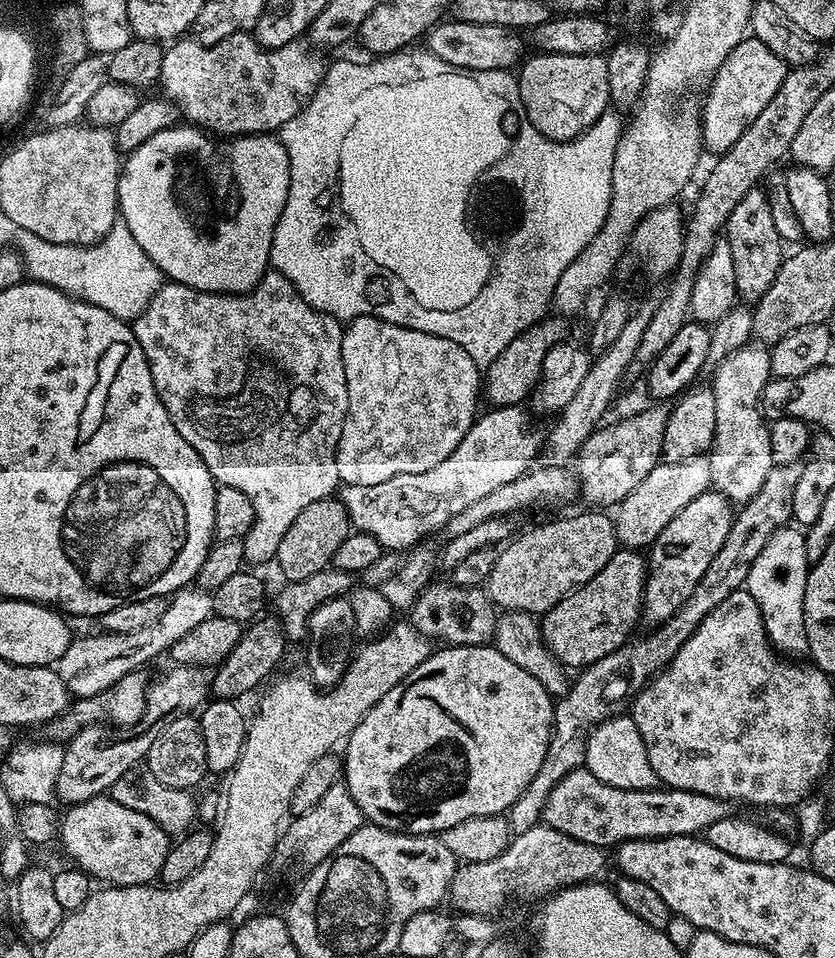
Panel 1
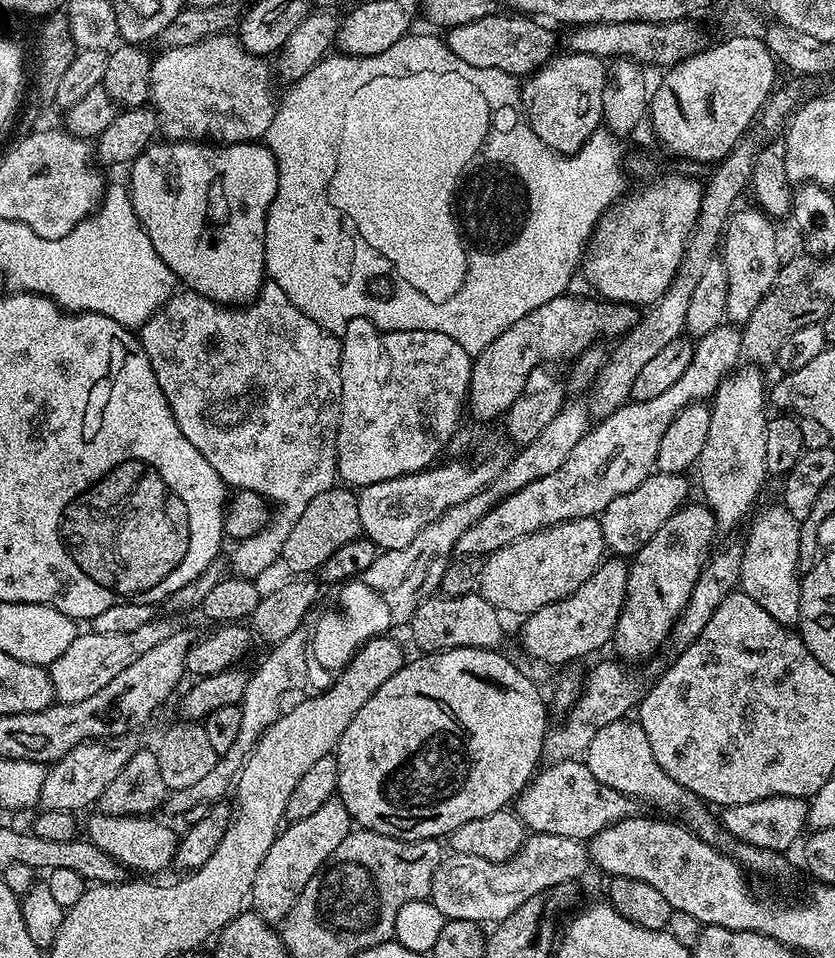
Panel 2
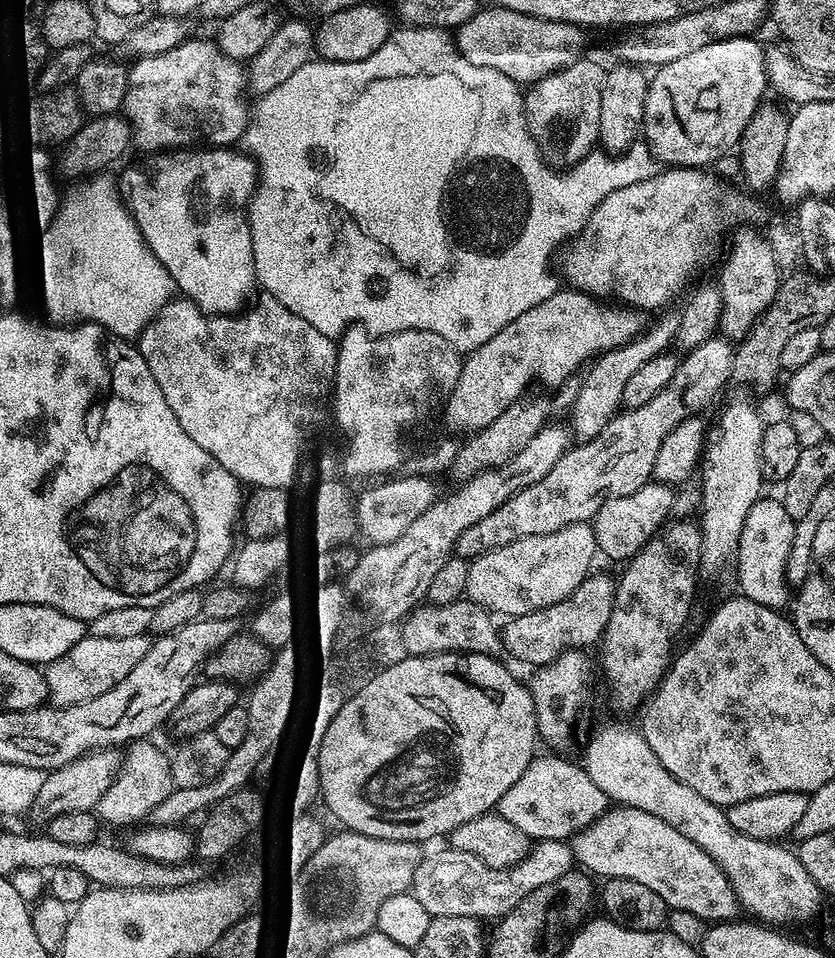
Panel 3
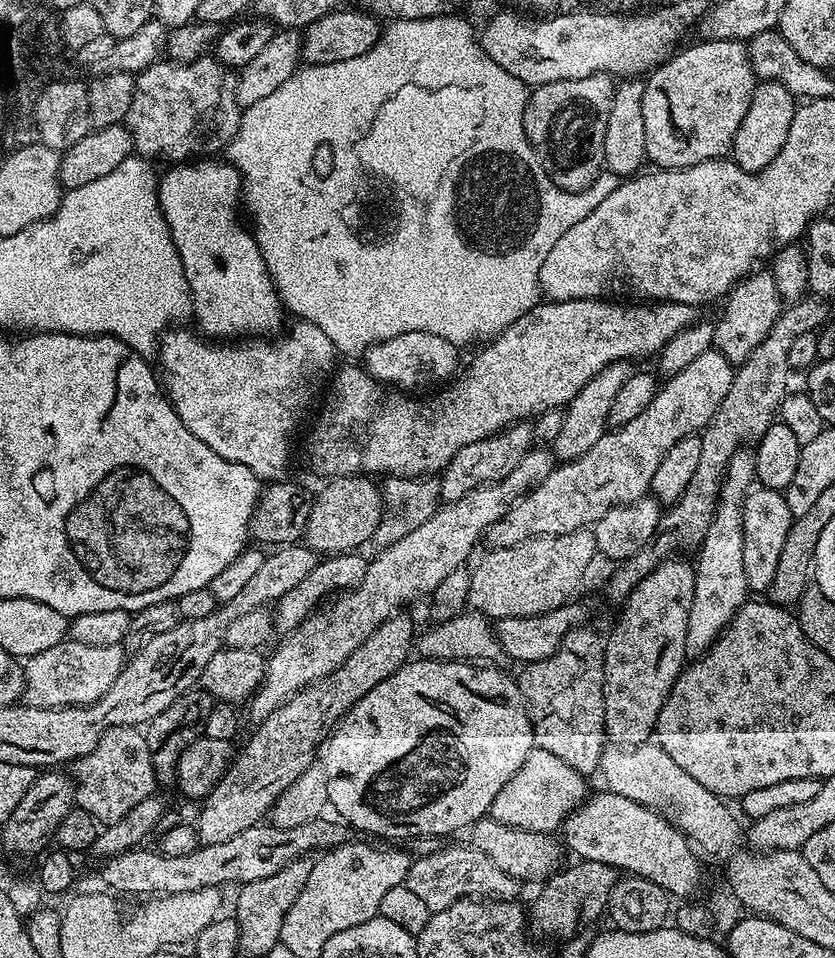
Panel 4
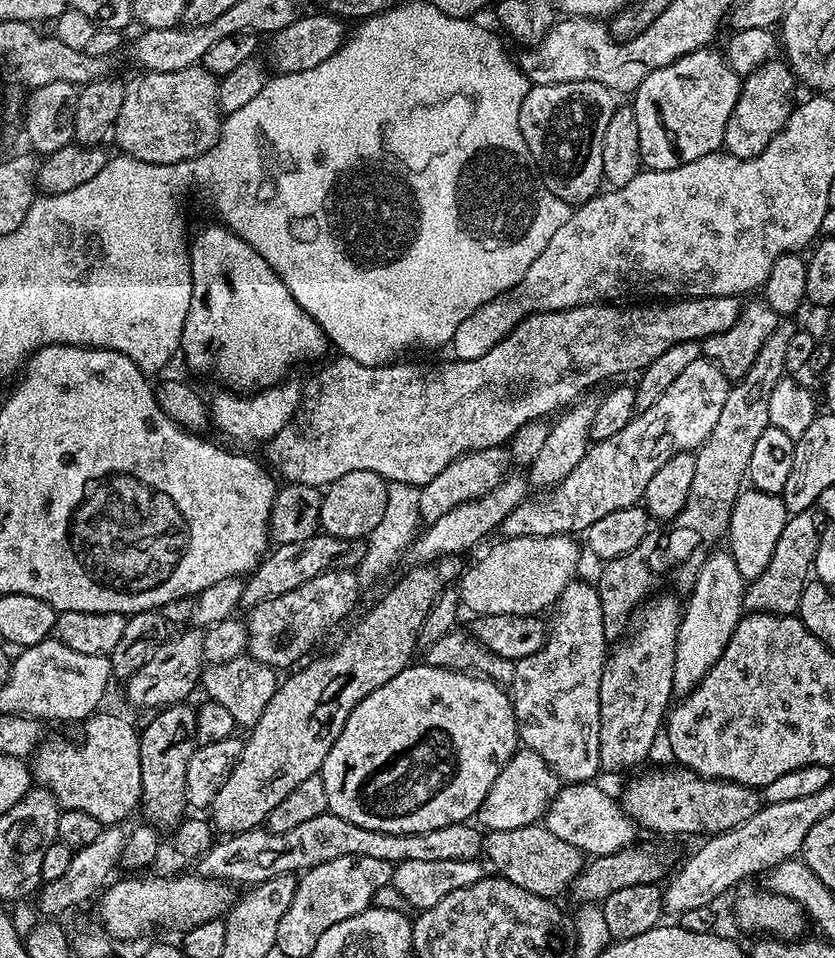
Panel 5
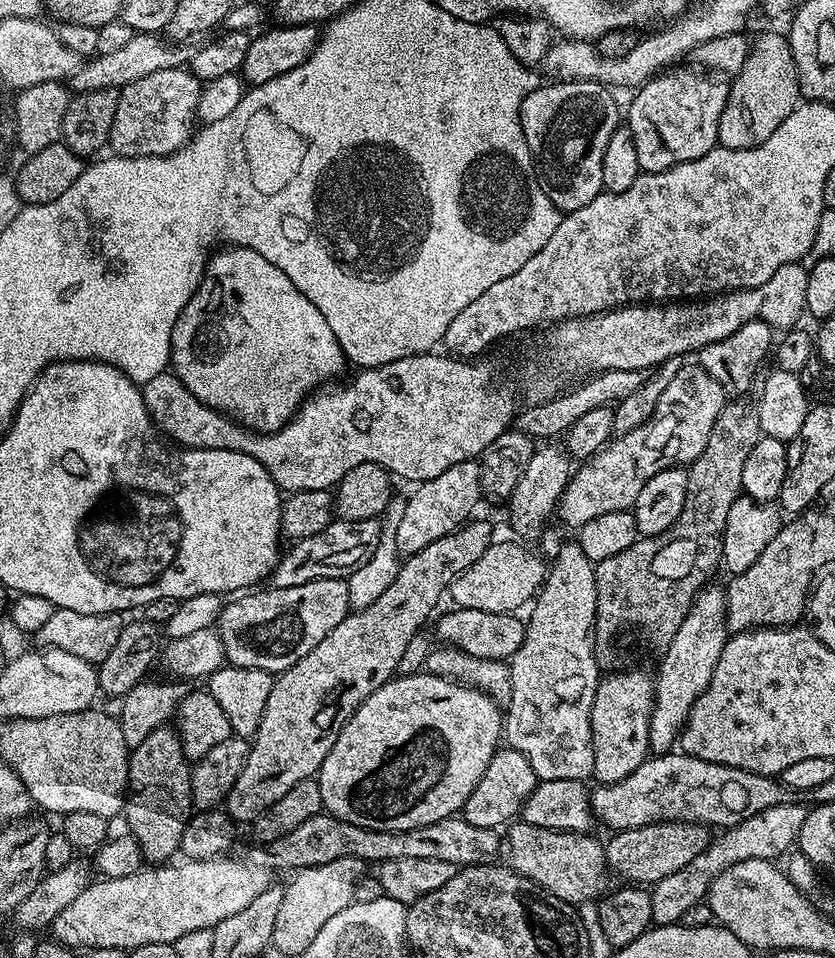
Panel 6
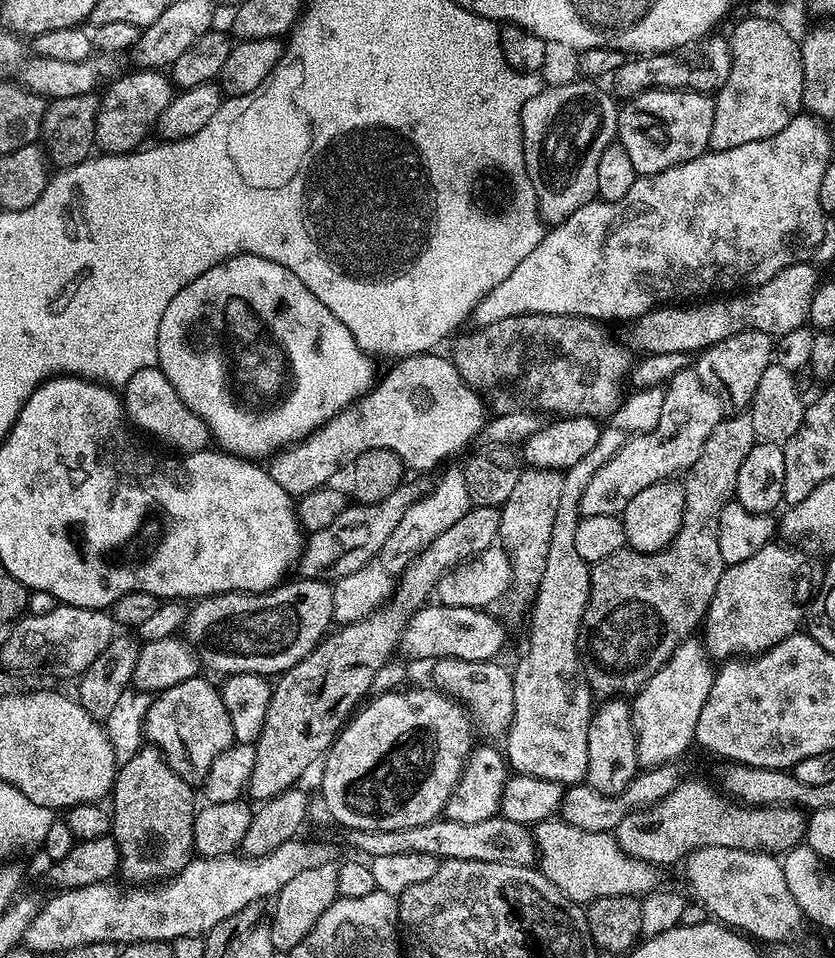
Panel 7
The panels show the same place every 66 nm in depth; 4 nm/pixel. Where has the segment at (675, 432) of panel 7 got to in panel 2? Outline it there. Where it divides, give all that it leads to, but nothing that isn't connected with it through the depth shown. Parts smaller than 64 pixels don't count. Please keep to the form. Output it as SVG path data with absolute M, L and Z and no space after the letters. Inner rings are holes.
M725 322L714 330L710 330L710 334L699 337L695 341L696 350L694 358L690 358L690 366L686 366L682 378L678 378L674 386L669 386L664 393L650 398L650 402L632 400L623 404L618 410L614 410L614 414L610 414L595 426L589 427L588 433L581 438L578 446L570 450L570 458L566 458L566 462L562 462L562 466L558 466L554 474L546 474L546 478L538 478L538 482L530 482L522 486L522 490L510 494L486 514L482 514L482 518L478 518L478 522L474 522L474 526L470 526L470 530L466 530L462 538L458 538L455 555L460 558L473 558L472 556L487 558L499 548L506 548L510 542L523 540L526 534L541 532L544 528L565 524L568 520L587 516L595 517L603 512L606 506L610 506L610 502L614 502L618 494L626 494L634 490L634 486L642 483L647 476L653 475L658 458L658 446L662 446L662 438L666 435L670 422L674 422L674 418L678 418L678 414L691 404L711 401L719 384L741 363L740 334L739 327Z

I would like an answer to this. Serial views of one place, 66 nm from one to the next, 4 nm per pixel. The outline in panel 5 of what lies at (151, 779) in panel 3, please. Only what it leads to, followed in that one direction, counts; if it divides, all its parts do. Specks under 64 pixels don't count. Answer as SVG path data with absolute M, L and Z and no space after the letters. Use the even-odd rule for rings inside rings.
M97 711L83 721L84 737L80 744L72 740L45 739L30 757L33 781L41 788L50 789L64 808L83 810L102 825L123 825L127 816L140 806L142 790L142 762L140 761L140 734L137 725L132 725L124 716L112 712Z

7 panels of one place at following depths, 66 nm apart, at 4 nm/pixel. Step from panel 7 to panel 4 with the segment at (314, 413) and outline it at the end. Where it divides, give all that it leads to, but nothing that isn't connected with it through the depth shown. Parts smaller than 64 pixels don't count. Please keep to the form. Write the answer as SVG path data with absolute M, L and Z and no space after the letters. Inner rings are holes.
M196 158L191 162L180 162L169 168L172 169L170 169L165 176L161 175L159 177L156 198L160 202L160 212L163 214L164 221L168 227L168 235L171 236L174 246L178 250L178 258L184 263L188 293L192 296L192 307L190 312L191 315L196 315L197 326L195 325L195 327L208 338L260 338L263 337L260 336L263 332L274 331L280 324L280 312L282 313L280 296L276 293L275 286L272 285L272 279L266 270L266 262L262 258L259 246L256 244L255 235L253 235L245 225L244 229L243 226L240 225L239 218L236 217L235 204L239 205L242 200L240 171L236 169L233 164L227 163L220 158Z

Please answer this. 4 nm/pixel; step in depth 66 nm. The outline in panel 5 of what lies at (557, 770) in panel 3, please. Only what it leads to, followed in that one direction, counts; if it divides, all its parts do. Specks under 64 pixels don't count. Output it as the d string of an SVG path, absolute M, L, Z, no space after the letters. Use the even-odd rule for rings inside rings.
M521 747L512 755L508 765L498 774L498 778L494 778L494 786L490 786L490 792L486 794L486 798L482 798L475 819L479 827L488 832L518 830L522 826L530 826L543 821L550 802L561 787L561 781L544 765L542 758L534 754L534 750Z

